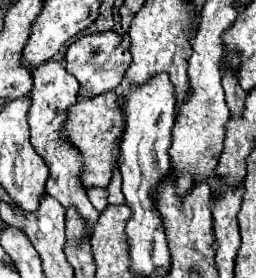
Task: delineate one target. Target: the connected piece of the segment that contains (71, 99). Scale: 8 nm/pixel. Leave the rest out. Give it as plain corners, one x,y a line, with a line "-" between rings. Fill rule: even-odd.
54,59
32,69
32,79
34,79
34,85
30,91
32,105
28,111
28,123
30,123
30,133
32,133
30,141
50,167
50,179
46,181
46,193
54,197
64,209
74,207
86,221
86,233
92,235
100,213
94,209
94,205
86,197
84,187
80,185
80,157
76,157
76,153
72,153
72,149
68,149
68,145
60,141
60,125
64,125
66,109
78,99
78,81
66,71
66,67
62,67
60,61
54,61

